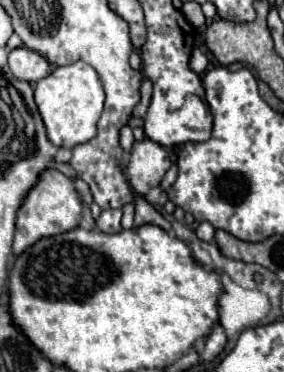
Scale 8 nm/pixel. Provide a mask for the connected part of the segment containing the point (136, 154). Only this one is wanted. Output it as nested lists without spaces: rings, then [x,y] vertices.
[[[148,138],[142,142],[136,142],[128,162],[128,176],[134,192],[144,196],[150,188],[160,186],[170,164],[172,164],[170,156],[160,144]]]

